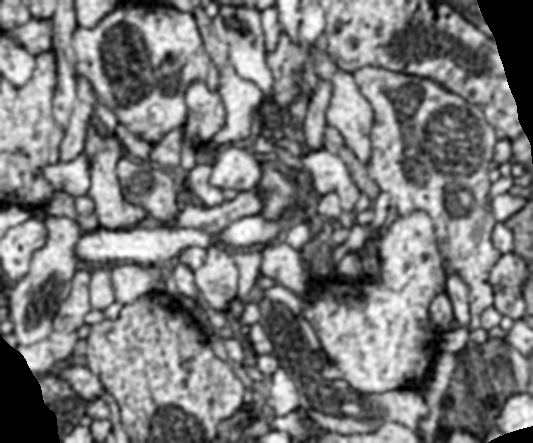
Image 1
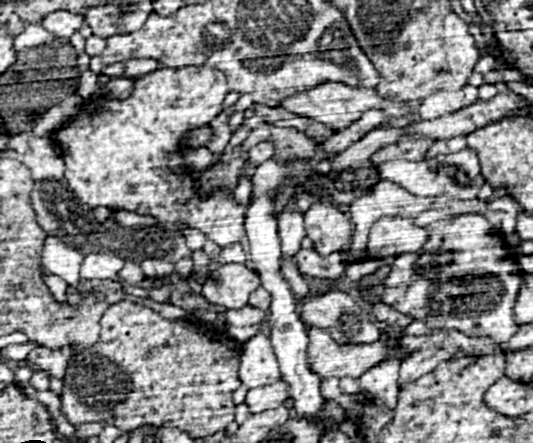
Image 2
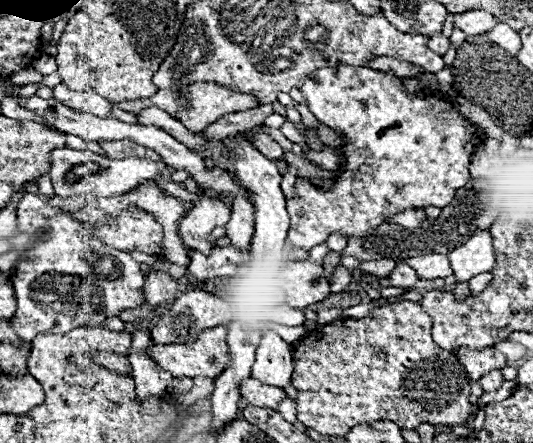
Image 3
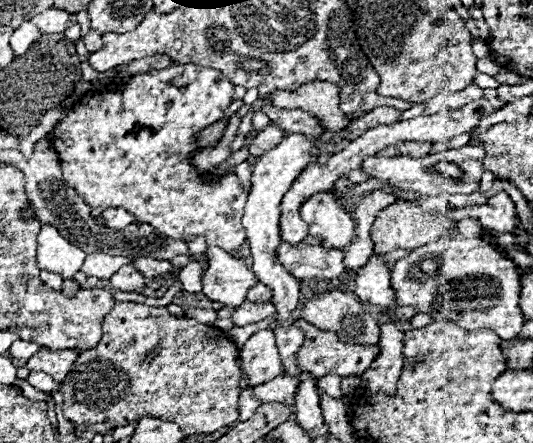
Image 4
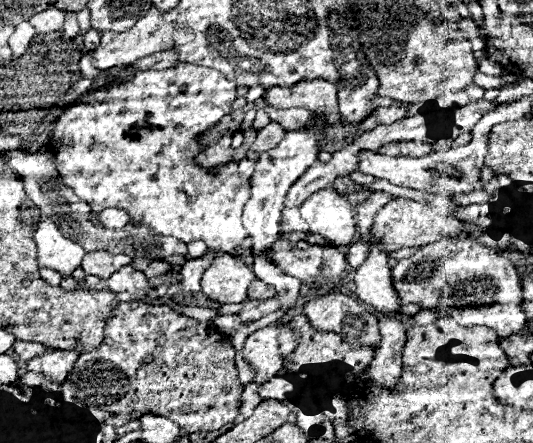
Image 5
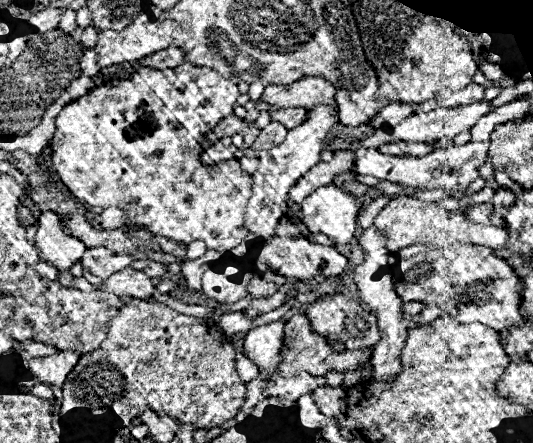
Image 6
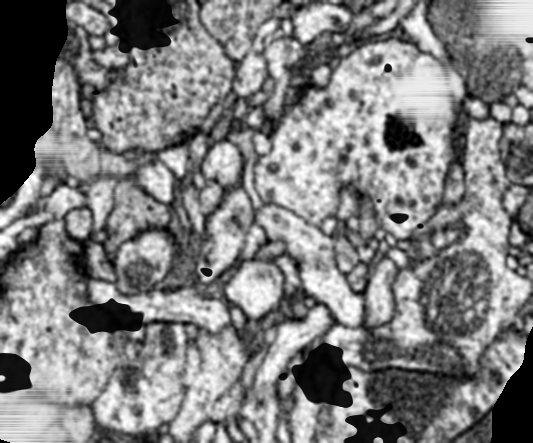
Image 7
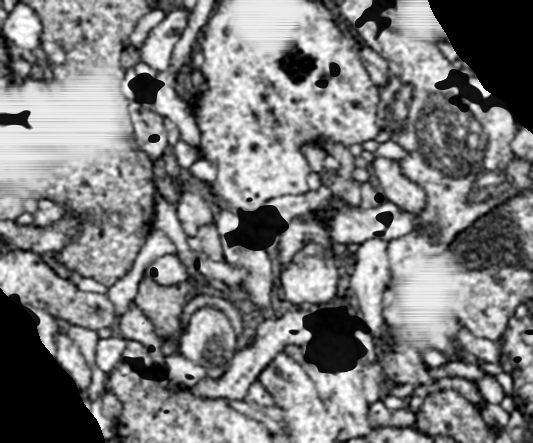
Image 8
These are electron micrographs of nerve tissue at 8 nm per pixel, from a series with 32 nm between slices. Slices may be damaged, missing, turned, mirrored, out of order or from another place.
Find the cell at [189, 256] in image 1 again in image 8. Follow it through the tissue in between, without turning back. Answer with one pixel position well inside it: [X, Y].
[208, 237]

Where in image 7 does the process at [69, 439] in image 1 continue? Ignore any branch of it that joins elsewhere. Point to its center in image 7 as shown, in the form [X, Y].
[94, 22]

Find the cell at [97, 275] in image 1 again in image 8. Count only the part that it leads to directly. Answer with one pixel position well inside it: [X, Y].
[132, 324]

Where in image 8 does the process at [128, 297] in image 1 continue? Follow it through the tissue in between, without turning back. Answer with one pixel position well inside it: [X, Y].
[168, 270]

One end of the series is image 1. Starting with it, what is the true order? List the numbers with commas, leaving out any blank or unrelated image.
1, 2, 3, 4, 5, 6, 7, 8

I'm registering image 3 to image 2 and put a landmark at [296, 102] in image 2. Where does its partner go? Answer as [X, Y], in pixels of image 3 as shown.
[236, 102]

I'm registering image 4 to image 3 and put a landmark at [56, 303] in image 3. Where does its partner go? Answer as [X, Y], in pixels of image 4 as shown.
[476, 303]

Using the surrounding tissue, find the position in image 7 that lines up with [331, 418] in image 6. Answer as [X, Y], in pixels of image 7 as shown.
[60, 219]

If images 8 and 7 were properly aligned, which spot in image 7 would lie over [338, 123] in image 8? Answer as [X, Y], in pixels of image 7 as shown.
[387, 204]

